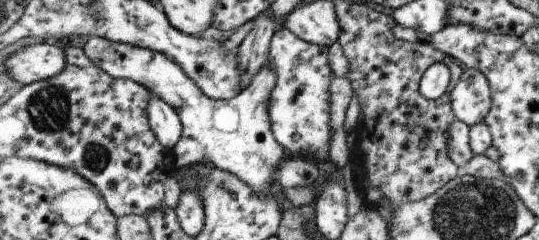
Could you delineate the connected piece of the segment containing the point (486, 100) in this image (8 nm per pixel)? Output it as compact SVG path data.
M467 68L452 90L451 100L458 120L470 127L484 122L493 106L491 82L480 70Z

